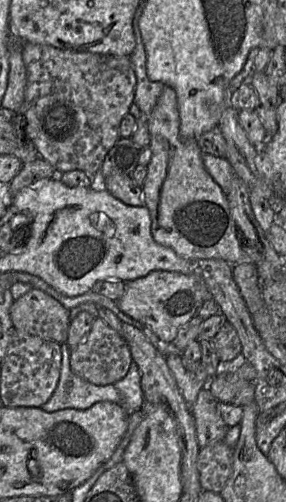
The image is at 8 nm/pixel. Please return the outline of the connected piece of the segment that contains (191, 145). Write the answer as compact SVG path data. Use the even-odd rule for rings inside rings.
M164 87L146 119L152 156L146 166L147 174L141 188L155 242L173 249L179 257L190 261L216 258L230 264L254 264L237 238L225 193L203 165L203 153L197 138L180 135L177 96L172 87Z

